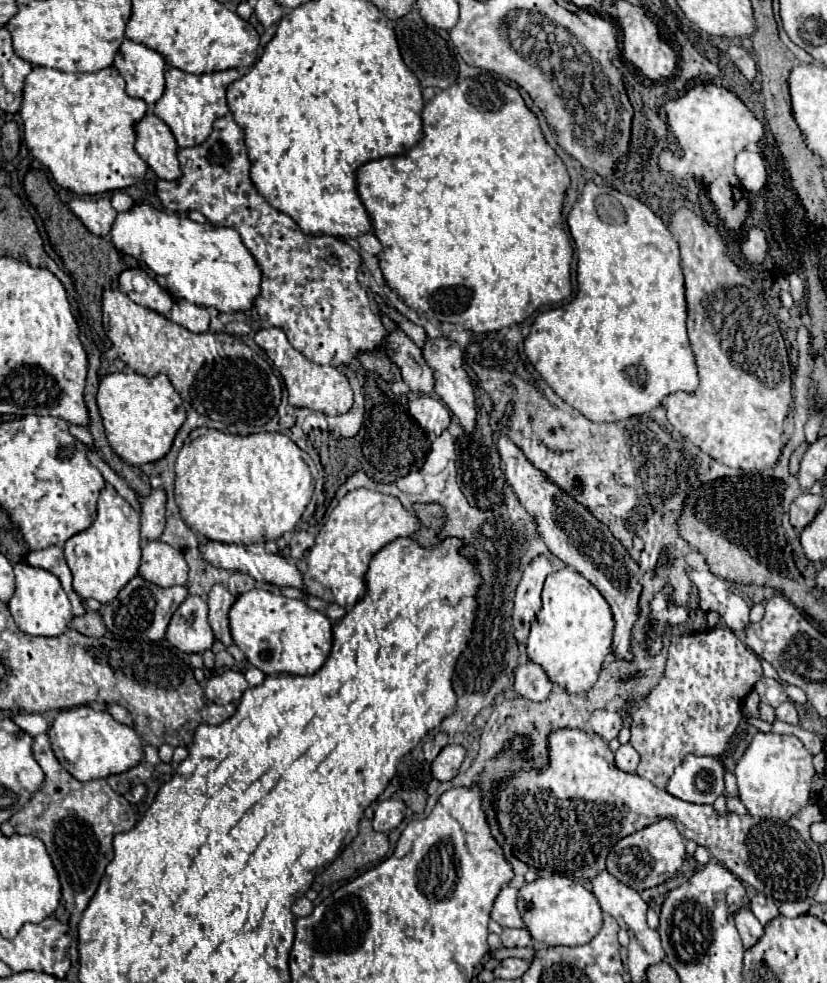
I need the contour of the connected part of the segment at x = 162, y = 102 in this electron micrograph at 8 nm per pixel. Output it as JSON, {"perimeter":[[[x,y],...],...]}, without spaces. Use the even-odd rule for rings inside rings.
{"perimeter":[[[168,68],[166,92],[154,104],[154,114],[170,126],[180,148],[198,146],[210,136],[212,124],[216,122],[216,118],[228,114],[226,88],[238,78],[240,78],[238,70],[224,70],[224,72],[212,72],[212,74],[188,74],[178,68]]]}

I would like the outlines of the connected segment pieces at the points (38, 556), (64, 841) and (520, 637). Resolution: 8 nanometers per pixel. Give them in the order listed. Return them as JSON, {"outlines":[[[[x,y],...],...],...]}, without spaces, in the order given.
{"outlines":[[[[50,546],[50,548],[46,548],[46,550],[30,552],[30,554],[26,556],[26,564],[28,564],[28,566],[34,566],[34,568],[44,568],[44,570],[52,572],[54,576],[58,576],[64,592],[66,592],[68,598],[70,598],[72,614],[74,614],[74,616],[84,616],[84,614],[86,614],[86,608],[84,608],[80,596],[76,594],[76,590],[74,590],[72,586],[72,572],[70,572],[70,568],[68,568],[68,564],[66,564],[66,560],[64,560],[62,548]]],[[[48,734],[34,736],[32,754],[46,778],[28,804],[10,818],[10,824],[18,834],[32,834],[46,844],[60,876],[66,910],[72,914],[70,918],[78,922],[100,884],[104,868],[112,860],[112,838],[120,832],[132,830],[136,826],[136,814],[128,800],[122,794],[116,794],[104,778],[80,782],[64,770],[52,752]]],[[[536,556],[524,570],[522,580],[516,588],[514,598],[514,636],[520,646],[524,646],[530,622],[534,620],[534,614],[540,610],[540,592],[546,576],[552,572],[552,564],[546,556]]]]}

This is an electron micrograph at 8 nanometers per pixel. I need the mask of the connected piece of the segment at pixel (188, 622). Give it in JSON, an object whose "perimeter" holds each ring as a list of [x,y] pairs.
{"perimeter":[[[188,596],[174,612],[166,630],[166,640],[180,652],[202,654],[214,644],[214,634],[208,624],[208,604],[204,598]]]}

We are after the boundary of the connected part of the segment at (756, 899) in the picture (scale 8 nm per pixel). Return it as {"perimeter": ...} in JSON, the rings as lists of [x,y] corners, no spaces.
{"perimeter":[[[762,894],[752,896],[752,900],[750,900],[750,910],[754,912],[754,916],[756,916],[762,924],[766,924],[766,922],[770,922],[772,918],[778,916],[776,904],[774,904],[770,898],[762,896]]]}

